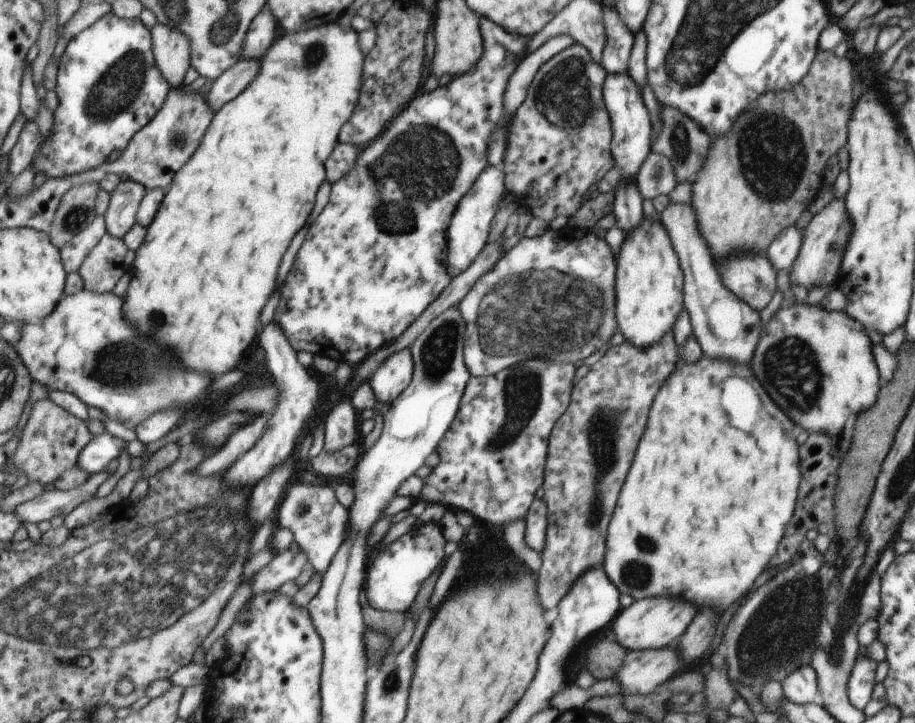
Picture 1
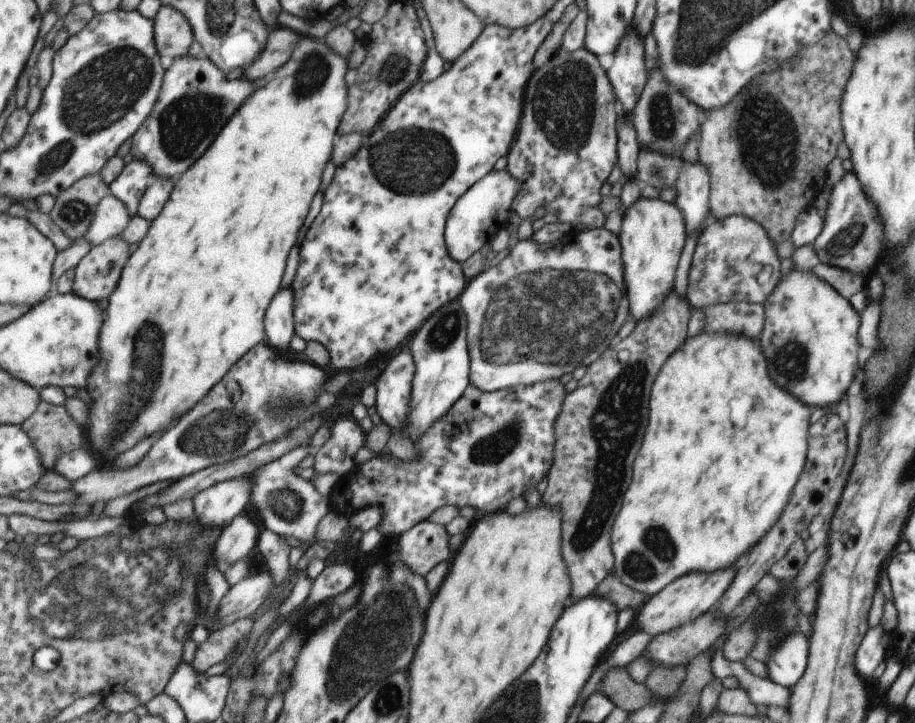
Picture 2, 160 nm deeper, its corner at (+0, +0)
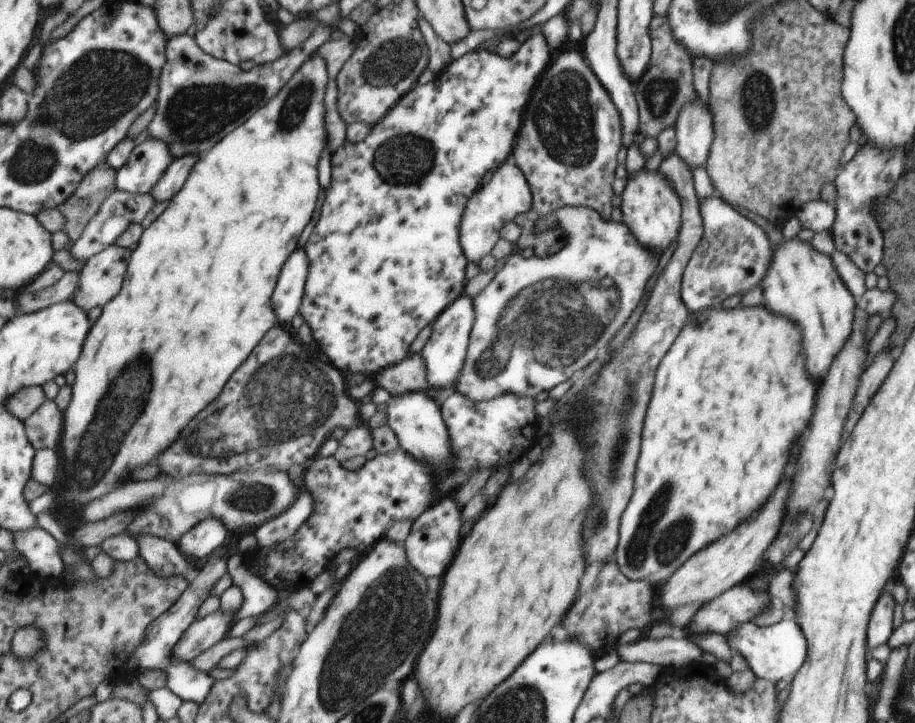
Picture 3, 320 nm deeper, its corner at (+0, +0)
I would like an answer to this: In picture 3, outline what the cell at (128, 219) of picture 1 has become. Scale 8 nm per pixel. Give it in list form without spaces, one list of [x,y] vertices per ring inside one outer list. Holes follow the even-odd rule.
[[[149,137],[135,147],[129,160],[118,170],[117,188],[135,194],[152,193],[174,160],[174,154],[167,141]]]

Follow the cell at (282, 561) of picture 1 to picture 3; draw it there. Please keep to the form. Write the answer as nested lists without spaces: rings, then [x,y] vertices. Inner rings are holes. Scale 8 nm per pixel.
[[[219,610],[195,621],[183,635],[183,638],[175,645],[172,654],[177,661],[186,663],[209,650],[211,646],[219,644],[225,639],[229,624],[233,624],[233,615],[223,614]]]

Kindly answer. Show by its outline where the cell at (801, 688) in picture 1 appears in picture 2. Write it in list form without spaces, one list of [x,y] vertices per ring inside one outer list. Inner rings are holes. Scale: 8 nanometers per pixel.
[[[793,632],[778,646],[779,650],[764,660],[766,677],[776,685],[791,688],[807,664],[807,638],[801,632]]]

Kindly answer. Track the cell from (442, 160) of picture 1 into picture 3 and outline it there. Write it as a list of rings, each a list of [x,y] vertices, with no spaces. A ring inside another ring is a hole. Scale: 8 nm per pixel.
[[[540,26],[528,29],[530,36],[519,44],[517,50],[507,58],[487,50],[472,50],[466,52],[460,58],[452,60],[447,68],[444,68],[433,80],[423,85],[415,85],[413,90],[407,93],[373,128],[373,134],[367,136],[367,140],[353,144],[346,141],[333,154],[333,184],[328,188],[327,200],[323,204],[323,212],[315,225],[307,242],[307,254],[310,260],[309,280],[306,284],[306,295],[300,310],[303,320],[311,328],[314,340],[319,342],[321,350],[335,360],[335,366],[349,374],[375,374],[379,370],[385,370],[387,366],[395,366],[403,362],[412,354],[411,344],[420,334],[423,326],[432,324],[439,314],[449,307],[459,295],[462,294],[466,282],[465,264],[467,263],[464,252],[460,247],[460,223],[468,198],[476,190],[477,183],[485,172],[495,170],[511,152],[513,138],[521,126],[519,122],[519,108],[523,102],[527,102],[529,92],[551,62],[551,54],[545,38],[539,32]]]

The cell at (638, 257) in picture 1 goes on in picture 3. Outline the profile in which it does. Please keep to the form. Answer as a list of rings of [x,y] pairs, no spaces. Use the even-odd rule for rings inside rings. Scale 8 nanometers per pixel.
[[[643,166],[634,175],[626,177],[619,207],[622,221],[631,228],[632,233],[635,230],[635,236],[639,236],[639,240],[643,240],[647,248],[665,250],[679,230],[681,212],[679,212],[677,194],[673,192],[669,181],[657,170],[651,171]]]

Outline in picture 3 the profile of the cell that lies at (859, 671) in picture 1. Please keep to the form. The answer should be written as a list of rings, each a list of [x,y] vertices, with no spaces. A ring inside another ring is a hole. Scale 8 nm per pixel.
[[[883,591],[878,598],[875,612],[871,612],[871,624],[867,624],[867,648],[885,644],[892,632],[891,616],[896,600],[887,591]]]

